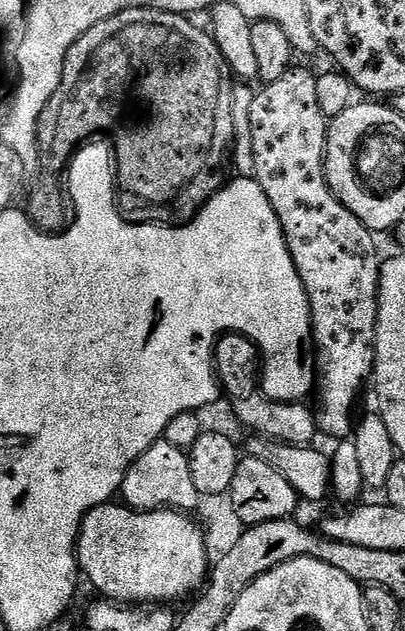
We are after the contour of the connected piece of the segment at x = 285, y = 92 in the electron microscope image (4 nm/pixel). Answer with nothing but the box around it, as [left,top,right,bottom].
[248,67,382,439]

